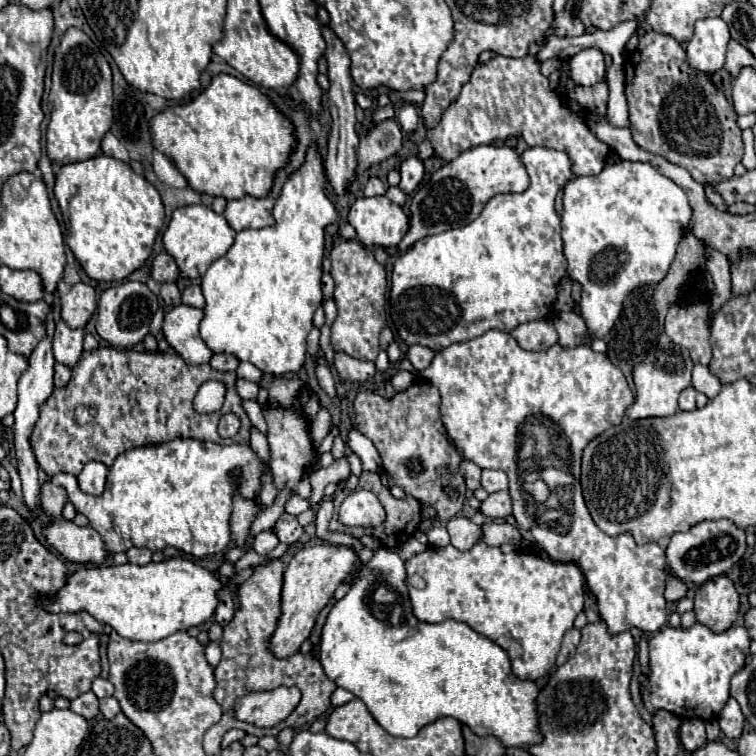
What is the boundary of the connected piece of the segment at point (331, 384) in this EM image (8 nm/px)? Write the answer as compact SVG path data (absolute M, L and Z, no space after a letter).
M315 362L315 373L320 387L331 397L336 396L335 381L330 368Z

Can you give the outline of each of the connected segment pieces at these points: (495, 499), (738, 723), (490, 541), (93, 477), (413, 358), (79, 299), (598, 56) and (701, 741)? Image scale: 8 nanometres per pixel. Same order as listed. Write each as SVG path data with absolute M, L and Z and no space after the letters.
M499 491L499 493L491 493L487 497L487 501L481 503L481 513L489 519L495 517L507 517L511 515L511 495L507 491Z
M731 697L725 705L725 709L719 713L719 727L729 739L739 739L743 733L745 717L737 705L737 701Z
M483 523L481 525L481 539L487 543L487 545L503 545L503 543L517 543L521 537L521 533L509 525L509 523Z
M89 461L81 475L77 477L81 491L89 493L89 495L101 495L105 491L105 483L107 483L107 467L99 461Z
M411 345L409 351L407 351L407 359L411 361L411 365L413 365L417 371L425 369L425 367L433 361L433 357L435 357L435 351L431 351L431 349L425 347L425 345Z
M77 283L61 295L61 319L73 329L85 327L95 309L97 295L95 289L87 283Z
M585 49L577 53L569 63L569 75L575 81L575 85L581 87L593 87L605 79L605 63L603 53L599 49Z
M695 719L695 721L683 721L681 725L681 743L687 751L695 751L707 743L705 739L705 723Z

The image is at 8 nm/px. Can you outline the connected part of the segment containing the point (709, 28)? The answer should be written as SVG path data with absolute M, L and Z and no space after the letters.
M721 17L699 19L695 23L695 35L687 45L687 59L691 67L703 73L719 71L725 63L729 39L729 27Z

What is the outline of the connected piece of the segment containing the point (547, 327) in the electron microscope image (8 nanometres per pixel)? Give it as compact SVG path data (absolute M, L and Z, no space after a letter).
M529 321L529 323L517 325L511 331L511 337L525 351L541 351L557 343L555 325L551 321Z

